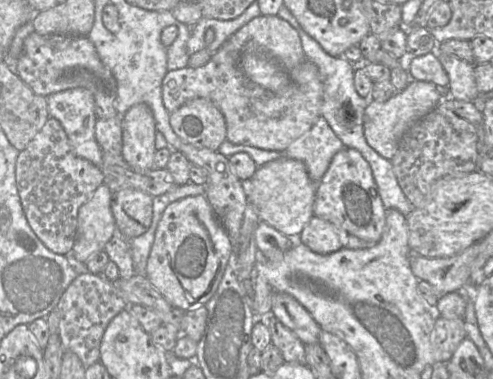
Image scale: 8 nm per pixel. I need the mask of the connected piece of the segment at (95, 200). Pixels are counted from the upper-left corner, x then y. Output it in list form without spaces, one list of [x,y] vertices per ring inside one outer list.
[[[103,183],[79,208],[77,237],[70,254],[78,273],[88,272],[86,262],[104,250],[116,232],[115,218],[111,210],[112,193]]]

